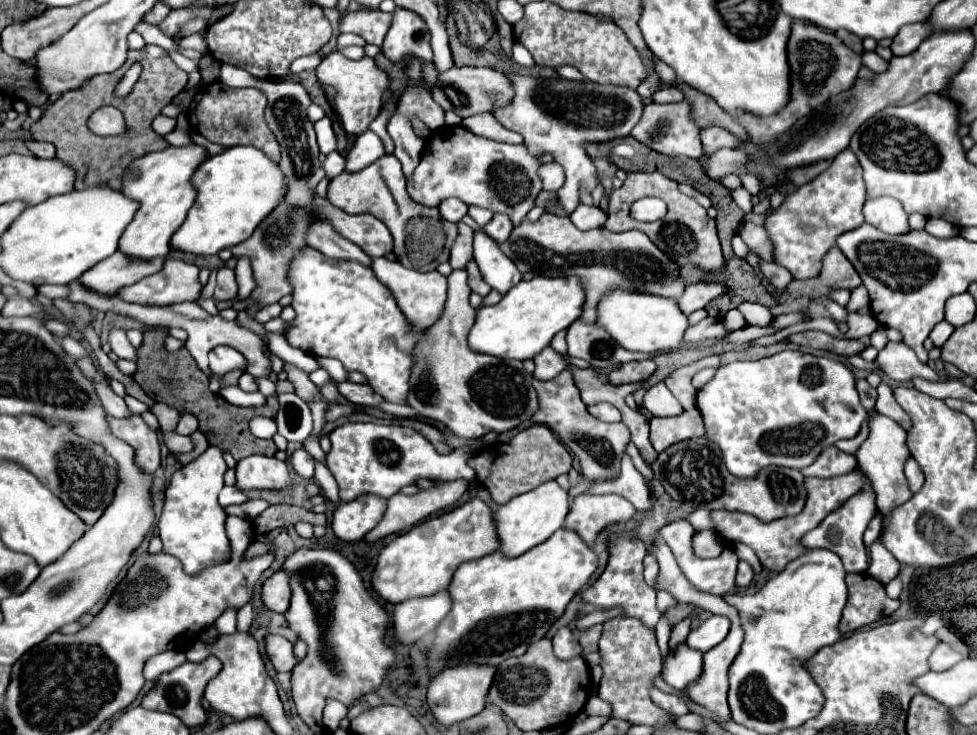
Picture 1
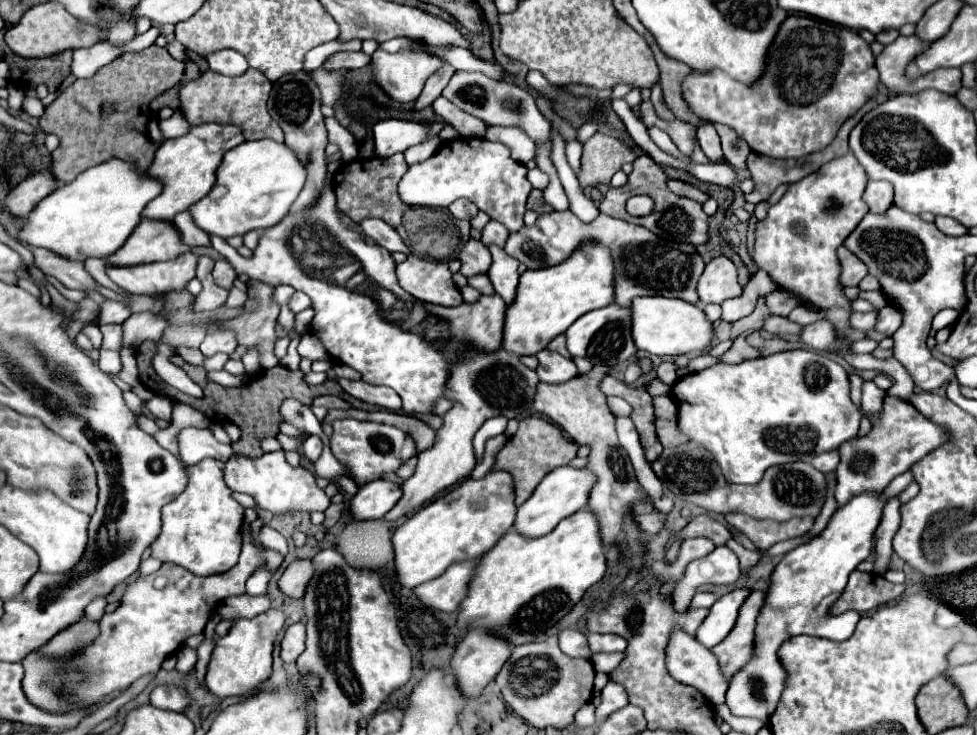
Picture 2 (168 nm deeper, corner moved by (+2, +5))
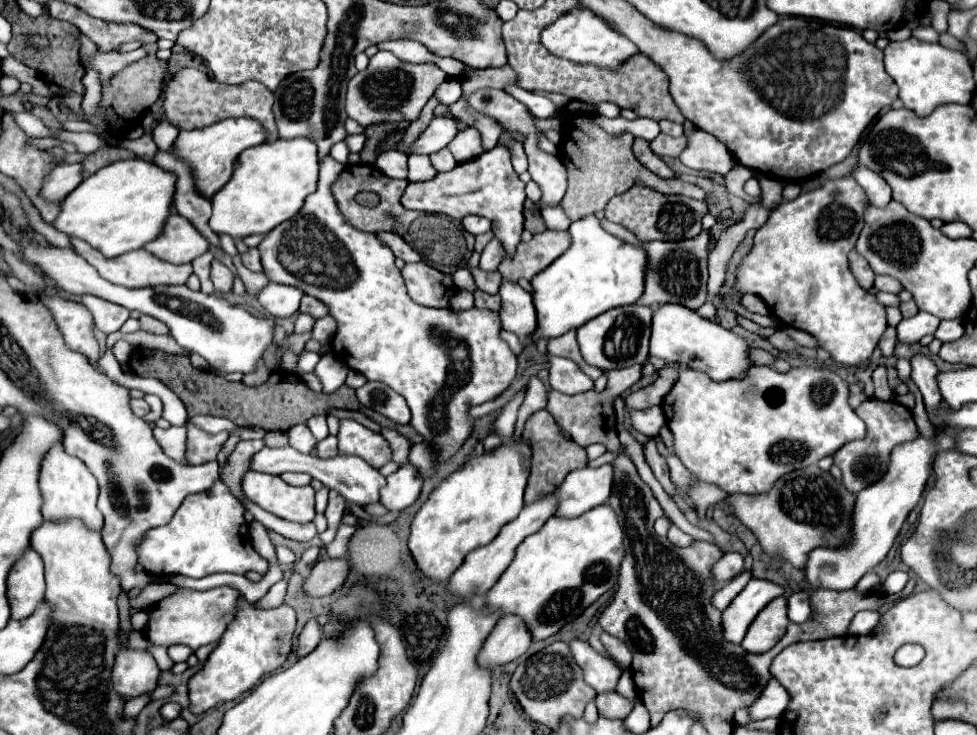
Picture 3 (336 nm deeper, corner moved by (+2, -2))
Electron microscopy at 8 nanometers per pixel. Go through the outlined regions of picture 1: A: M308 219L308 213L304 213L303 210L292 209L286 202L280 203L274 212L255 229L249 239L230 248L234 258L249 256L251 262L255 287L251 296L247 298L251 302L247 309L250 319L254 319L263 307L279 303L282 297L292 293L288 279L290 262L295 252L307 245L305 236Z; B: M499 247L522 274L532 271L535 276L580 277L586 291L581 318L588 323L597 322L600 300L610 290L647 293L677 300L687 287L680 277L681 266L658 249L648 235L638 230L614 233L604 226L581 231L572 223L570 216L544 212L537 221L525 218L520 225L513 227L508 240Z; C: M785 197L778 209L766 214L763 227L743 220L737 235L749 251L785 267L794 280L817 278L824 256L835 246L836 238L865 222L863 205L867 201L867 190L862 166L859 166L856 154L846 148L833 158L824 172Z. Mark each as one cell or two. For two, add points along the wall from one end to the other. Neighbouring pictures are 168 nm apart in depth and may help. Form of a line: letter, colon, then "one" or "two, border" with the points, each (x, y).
A: one
B: one
C: two, border (764, 226), (763, 228), (769, 238), (773, 260)

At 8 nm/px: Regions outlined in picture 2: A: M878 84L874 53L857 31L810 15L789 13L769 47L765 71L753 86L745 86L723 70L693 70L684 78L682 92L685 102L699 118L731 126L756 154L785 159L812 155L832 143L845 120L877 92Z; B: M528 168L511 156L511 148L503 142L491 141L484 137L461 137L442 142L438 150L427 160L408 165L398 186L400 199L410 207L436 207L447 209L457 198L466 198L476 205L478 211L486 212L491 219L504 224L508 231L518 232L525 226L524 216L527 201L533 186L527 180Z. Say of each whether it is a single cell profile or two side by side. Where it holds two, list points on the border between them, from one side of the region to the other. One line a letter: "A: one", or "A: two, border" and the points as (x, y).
A: one
B: one

